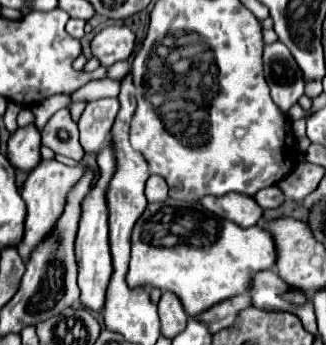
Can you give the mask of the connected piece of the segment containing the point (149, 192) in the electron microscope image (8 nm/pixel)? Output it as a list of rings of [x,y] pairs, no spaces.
[[[151,175],[149,181],[147,181],[147,187],[145,187],[145,195],[147,195],[147,201],[165,201],[167,199],[167,181],[159,175]]]

